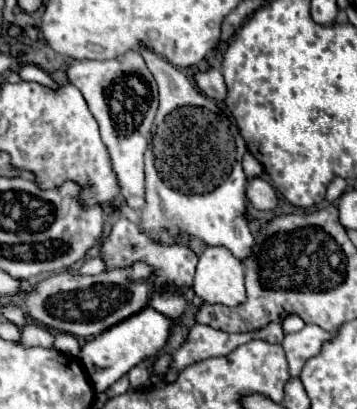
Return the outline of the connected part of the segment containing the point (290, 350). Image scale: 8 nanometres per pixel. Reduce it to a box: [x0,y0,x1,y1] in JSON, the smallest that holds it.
[282,325,338,377]

